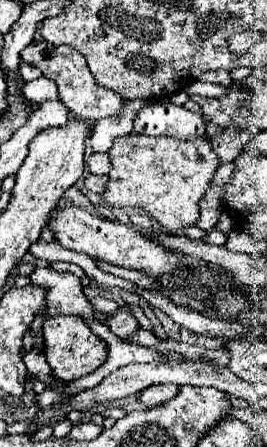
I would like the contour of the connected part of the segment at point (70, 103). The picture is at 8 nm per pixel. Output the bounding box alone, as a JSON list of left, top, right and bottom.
[21,41,123,121]

